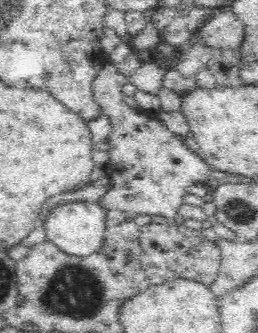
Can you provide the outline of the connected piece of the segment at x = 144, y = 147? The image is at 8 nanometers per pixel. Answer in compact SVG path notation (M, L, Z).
M107 61L93 81L93 96L101 107L102 114L107 114L111 120L111 132L109 135L109 162L104 166L104 174L111 179L111 188L107 194L100 199L100 206L107 212L119 210L129 217L128 221L141 214L149 216L162 216L174 218L180 206L184 204L183 196L192 185L205 184L211 177L210 166L202 158L174 135L163 124L163 121L153 113L131 108L122 99L122 86L126 83L126 76L119 72L119 69Z

